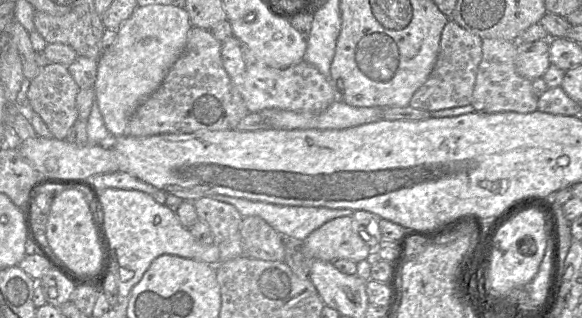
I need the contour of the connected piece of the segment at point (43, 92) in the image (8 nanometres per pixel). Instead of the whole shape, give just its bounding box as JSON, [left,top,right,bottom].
[23,63,80,140]

